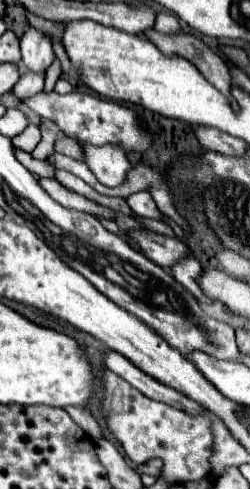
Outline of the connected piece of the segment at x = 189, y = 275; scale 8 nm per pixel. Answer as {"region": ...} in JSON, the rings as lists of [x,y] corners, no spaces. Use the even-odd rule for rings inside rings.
{"region":[[[184,259],[184,263],[180,265],[174,265],[170,271],[172,275],[176,277],[178,283],[184,283],[184,287],[192,289],[196,293],[196,299],[200,299],[200,303],[206,303],[206,305],[212,305],[212,299],[208,299],[208,295],[204,295],[204,291],[200,291],[200,285],[198,285],[198,277],[200,277],[200,261],[196,259]]]}

